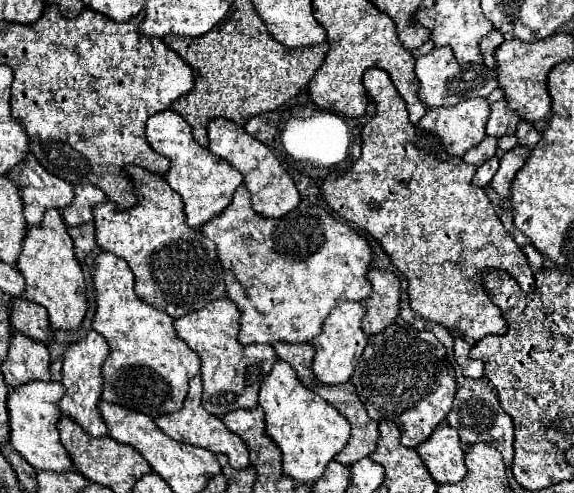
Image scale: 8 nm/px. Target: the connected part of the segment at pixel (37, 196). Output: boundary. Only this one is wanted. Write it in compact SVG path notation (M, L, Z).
M29 158L23 165L18 189L29 226L37 226L47 208L63 210L73 200L73 186L49 174L35 158Z

